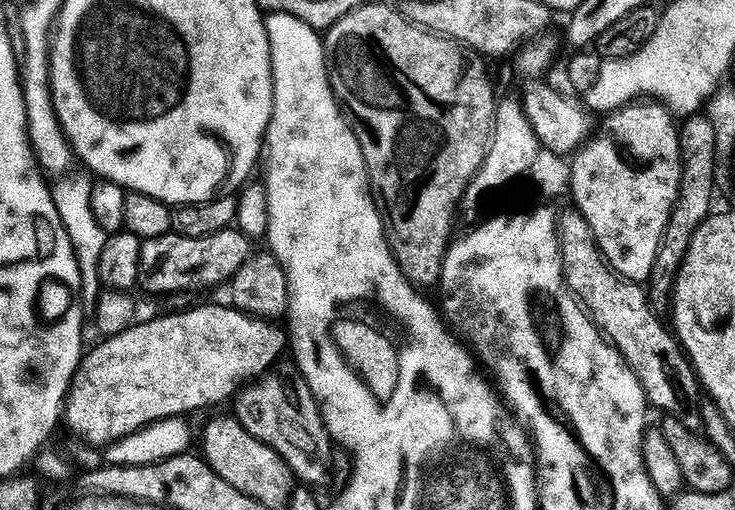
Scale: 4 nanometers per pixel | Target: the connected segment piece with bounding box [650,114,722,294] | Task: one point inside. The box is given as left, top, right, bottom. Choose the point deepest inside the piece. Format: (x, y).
(699, 143)

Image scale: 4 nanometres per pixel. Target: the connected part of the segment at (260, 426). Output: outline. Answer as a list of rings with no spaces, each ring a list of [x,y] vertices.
[[[276,374],[269,375],[247,385],[235,397],[235,404],[234,415],[240,424],[254,434],[254,438],[273,448],[288,463],[288,469],[297,481],[308,486],[327,482],[328,471],[332,468],[334,441],[324,425],[319,402],[303,379],[296,378],[293,384],[287,384]]]

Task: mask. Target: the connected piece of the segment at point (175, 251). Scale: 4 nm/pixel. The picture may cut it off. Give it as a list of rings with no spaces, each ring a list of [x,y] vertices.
[[[235,226],[218,234],[210,234],[206,238],[186,238],[175,234],[150,238],[143,241],[142,254],[138,258],[138,288],[139,291],[153,292],[156,296],[168,296],[171,292],[196,292],[199,288],[227,285],[252,255],[254,255],[253,241]]]

